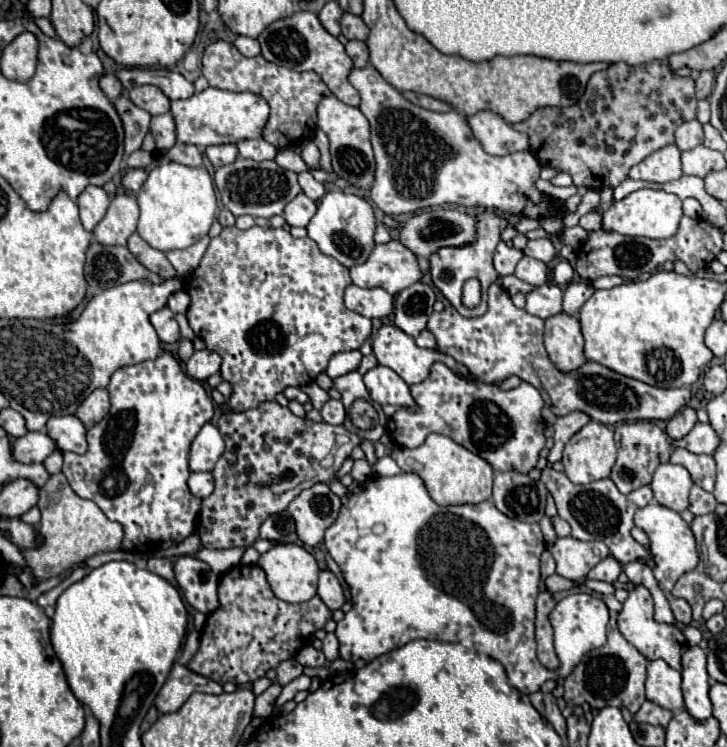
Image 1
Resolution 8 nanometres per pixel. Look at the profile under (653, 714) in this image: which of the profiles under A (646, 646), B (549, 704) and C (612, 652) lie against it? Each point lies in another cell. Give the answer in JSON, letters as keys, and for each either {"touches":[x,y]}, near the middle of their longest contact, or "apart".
{"A":"apart","B":"apart","C":{"touches":[640,706]}}

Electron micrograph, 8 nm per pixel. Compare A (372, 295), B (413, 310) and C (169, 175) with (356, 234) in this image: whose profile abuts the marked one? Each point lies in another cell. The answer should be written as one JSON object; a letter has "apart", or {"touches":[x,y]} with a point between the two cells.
{"A":"apart","B":"apart","C":"apart"}

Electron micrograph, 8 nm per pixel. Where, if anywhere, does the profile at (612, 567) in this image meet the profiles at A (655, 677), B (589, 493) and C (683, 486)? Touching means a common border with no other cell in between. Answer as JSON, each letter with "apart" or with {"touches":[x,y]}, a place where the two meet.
{"A":"apart","B":{"touches":[617,558]},"C":"apart"}

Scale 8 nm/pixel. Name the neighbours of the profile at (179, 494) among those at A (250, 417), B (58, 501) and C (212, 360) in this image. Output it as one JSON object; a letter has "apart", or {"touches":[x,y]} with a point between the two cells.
{"A":{"touches":[198,516]},"B":{"touches":[96,506]},"C":{"touches":[190,375]}}

